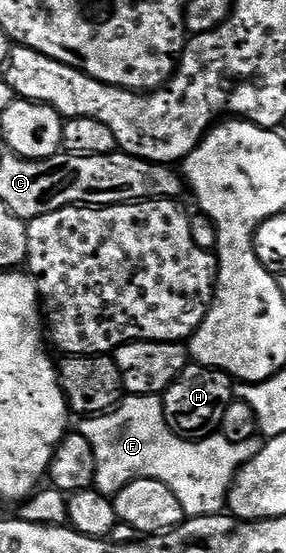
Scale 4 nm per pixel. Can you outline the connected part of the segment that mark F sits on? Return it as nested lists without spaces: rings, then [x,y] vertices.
[[[126,394],[112,411],[104,415],[91,415],[80,420],[79,430],[87,437],[91,450],[95,453],[95,477],[93,487],[110,497],[117,495],[123,485],[136,479],[154,479],[163,481],[179,497],[179,505],[183,505],[186,516],[198,519],[204,515],[220,515],[226,510],[229,502],[229,490],[237,478],[241,467],[263,449],[265,439],[254,437],[234,443],[232,439],[220,433],[210,433],[204,437],[186,437],[171,430],[165,419],[165,405],[159,395]]]

